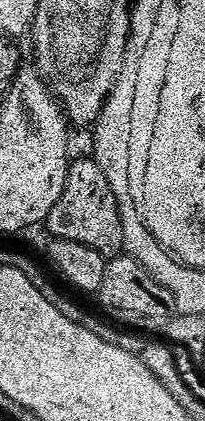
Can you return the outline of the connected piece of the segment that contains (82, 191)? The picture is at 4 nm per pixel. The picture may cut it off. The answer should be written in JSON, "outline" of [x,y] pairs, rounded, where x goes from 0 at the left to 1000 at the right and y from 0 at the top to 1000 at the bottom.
{"outline":[[[454,371],[420,375],[366,373],[341,390],[341,406],[312,437],[312,456],[293,475],[273,475],[273,494],[229,513],[215,530],[220,544],[244,544],[239,563],[249,568],[288,565],[293,570],[351,570],[371,580],[410,580],[468,599],[488,599],[502,613],[532,618],[600,601],[610,580],[605,532],[590,523],[590,499],[571,485],[571,470],[551,461],[527,420],[507,418],[502,401],[473,387]]]}

